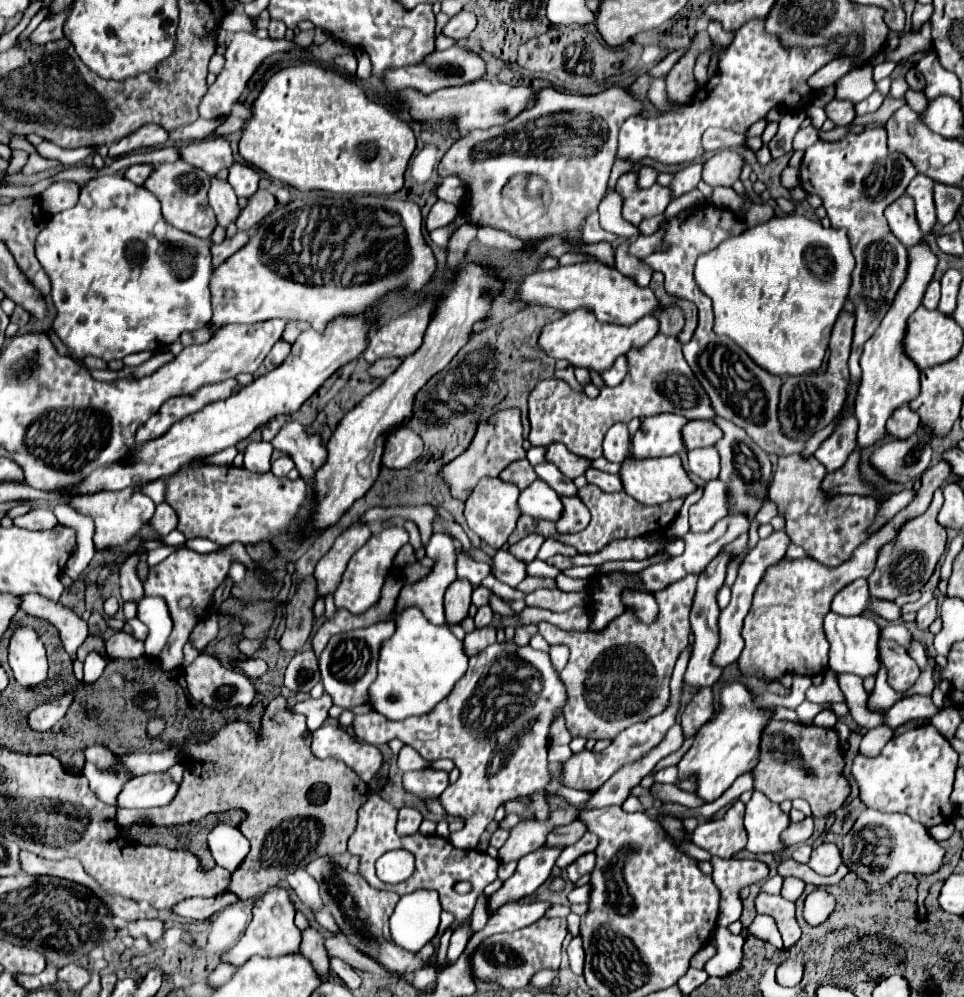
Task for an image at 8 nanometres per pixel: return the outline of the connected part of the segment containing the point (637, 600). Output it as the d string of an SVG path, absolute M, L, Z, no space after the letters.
M624 591L624 601L626 605L636 607L638 619L644 623L652 623L658 615L658 603L650 593L636 593L636 591Z

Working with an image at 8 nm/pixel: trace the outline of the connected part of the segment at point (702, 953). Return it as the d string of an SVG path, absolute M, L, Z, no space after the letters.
M704 945L694 957L692 957L692 961L690 961L690 965L692 967L704 967L704 963L710 959L710 955L714 955L716 953L716 947L714 945Z

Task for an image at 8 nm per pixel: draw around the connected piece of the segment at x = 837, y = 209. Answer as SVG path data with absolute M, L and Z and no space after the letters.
M868 127L860 135L846 135L840 141L816 141L802 159L802 189L818 195L826 209L832 227L844 227L856 257L852 273L850 301L854 303L854 341L850 355L850 383L860 379L860 355L864 343L884 319L900 283L906 277L908 253L906 247L890 233L884 209L904 195L908 183L916 177L916 167L906 155L890 153L886 147L886 131Z

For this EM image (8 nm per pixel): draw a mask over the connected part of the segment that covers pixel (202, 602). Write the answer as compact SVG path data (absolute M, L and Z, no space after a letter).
M232 543L232 551L224 549L224 551L206 553L206 555L200 555L200 553L184 547L150 569L148 579L144 581L144 595L146 597L160 595L168 603L168 611L170 611L170 617L174 623L172 635L168 637L164 651L156 657L162 671L174 671L184 665L183 649L188 641L188 635L190 635L192 627L202 619L202 615L208 615L212 593L228 575L230 561L240 561L242 565L254 569L254 561L248 557L244 545L240 545L240 543Z

